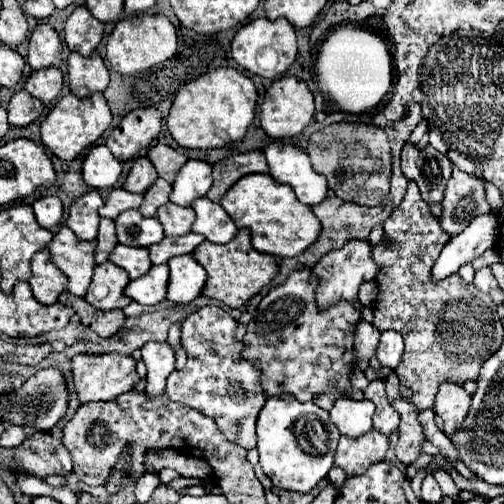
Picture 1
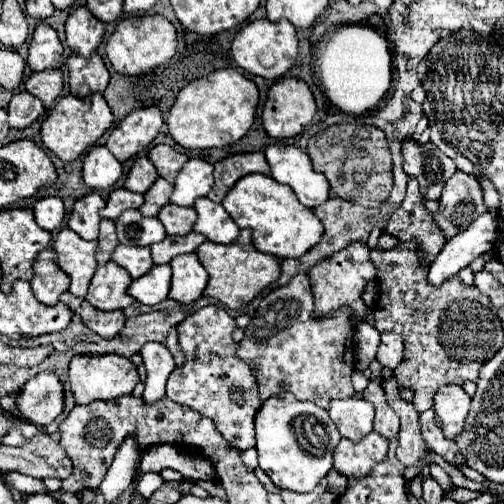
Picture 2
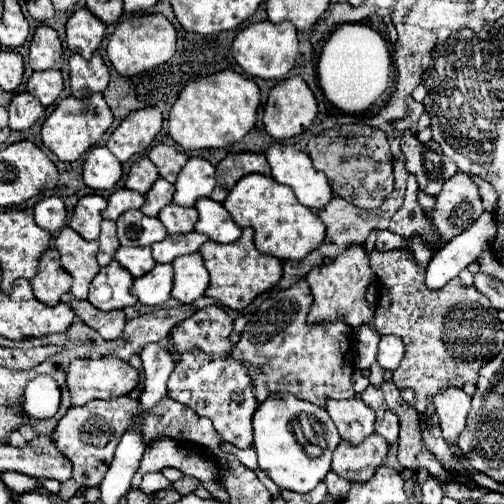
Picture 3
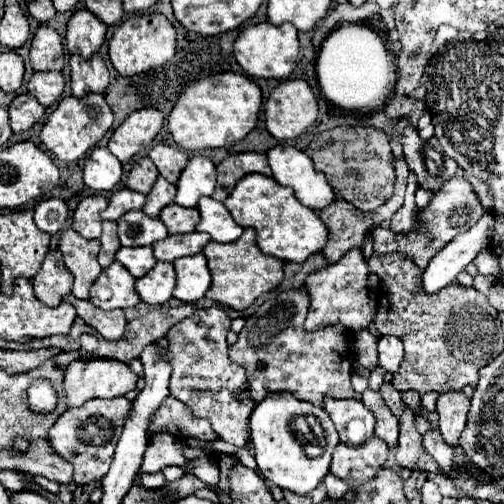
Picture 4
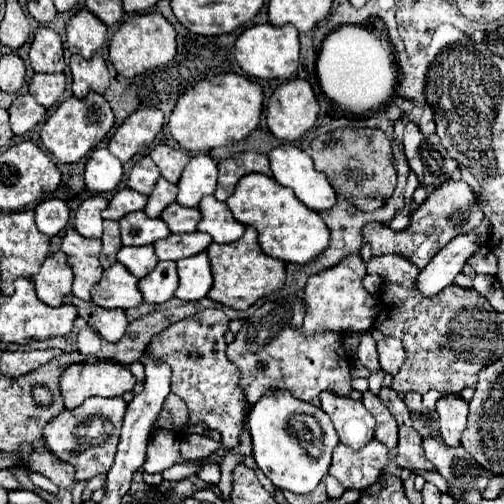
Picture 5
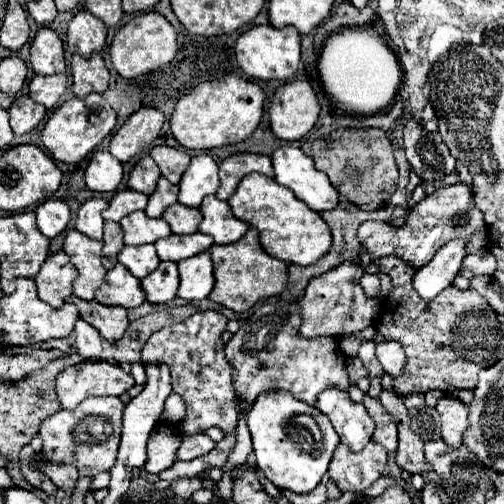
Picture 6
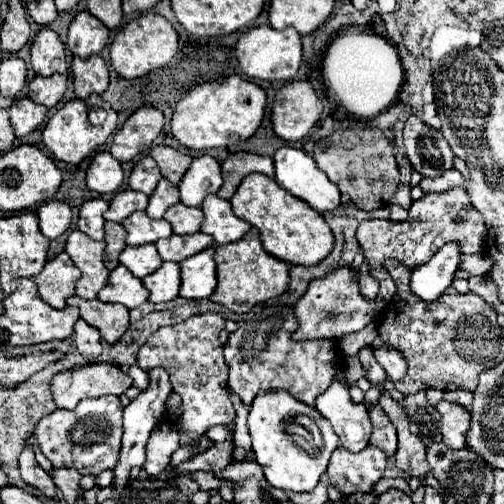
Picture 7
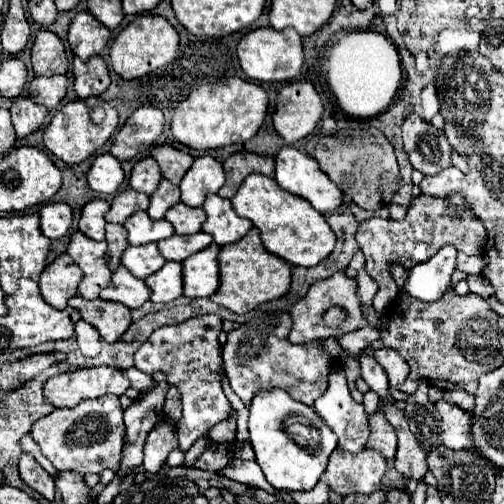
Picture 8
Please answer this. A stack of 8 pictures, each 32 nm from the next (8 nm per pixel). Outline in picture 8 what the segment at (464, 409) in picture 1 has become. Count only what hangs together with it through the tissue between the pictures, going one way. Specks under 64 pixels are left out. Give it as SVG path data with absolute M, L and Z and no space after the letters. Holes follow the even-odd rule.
M440 400L436 404L440 412L440 426L442 426L442 444L452 450L474 450L470 440L470 426L472 416L458 408L456 404Z

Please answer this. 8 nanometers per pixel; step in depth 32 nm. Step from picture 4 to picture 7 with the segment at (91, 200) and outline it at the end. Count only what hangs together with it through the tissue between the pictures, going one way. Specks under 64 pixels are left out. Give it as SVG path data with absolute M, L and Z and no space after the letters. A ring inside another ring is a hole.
M94 198L82 204L80 216L78 216L78 230L90 236L92 240L104 238L104 218L102 214L108 210L108 202Z

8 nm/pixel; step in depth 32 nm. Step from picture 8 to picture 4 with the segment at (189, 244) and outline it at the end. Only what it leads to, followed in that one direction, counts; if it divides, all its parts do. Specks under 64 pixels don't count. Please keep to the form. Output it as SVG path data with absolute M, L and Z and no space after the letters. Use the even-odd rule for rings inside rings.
M200 232L174 234L174 236L168 236L166 240L160 240L160 242L152 244L152 250L154 250L156 260L174 262L176 258L198 254L204 248L204 244L208 244L208 242L210 242L210 236L200 234Z

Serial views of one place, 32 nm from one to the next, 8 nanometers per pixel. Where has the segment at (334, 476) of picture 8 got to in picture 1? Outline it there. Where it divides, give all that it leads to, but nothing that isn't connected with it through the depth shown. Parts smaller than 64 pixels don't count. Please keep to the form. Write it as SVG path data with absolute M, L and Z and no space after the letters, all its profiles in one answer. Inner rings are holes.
M370 430L360 438L340 436L336 450L336 466L340 466L348 476L358 476L366 472L368 466L384 460L388 450L388 436L378 430Z

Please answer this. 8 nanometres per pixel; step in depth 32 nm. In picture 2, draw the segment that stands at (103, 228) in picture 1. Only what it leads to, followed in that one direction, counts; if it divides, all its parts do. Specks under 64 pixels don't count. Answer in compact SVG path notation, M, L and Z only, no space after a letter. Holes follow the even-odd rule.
M102 218L102 222L100 222L100 236L98 236L98 250L96 250L96 262L98 264L106 264L110 260L110 256L112 256L116 246L118 246L118 238L116 238L114 220Z

